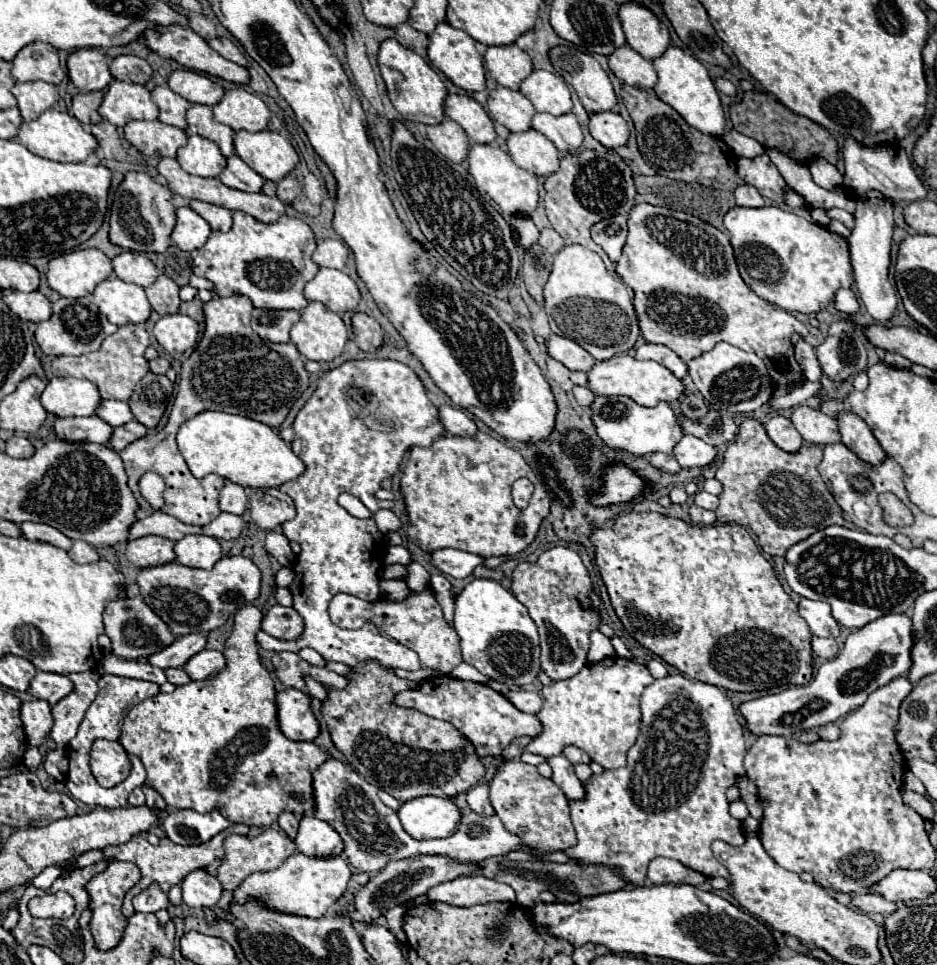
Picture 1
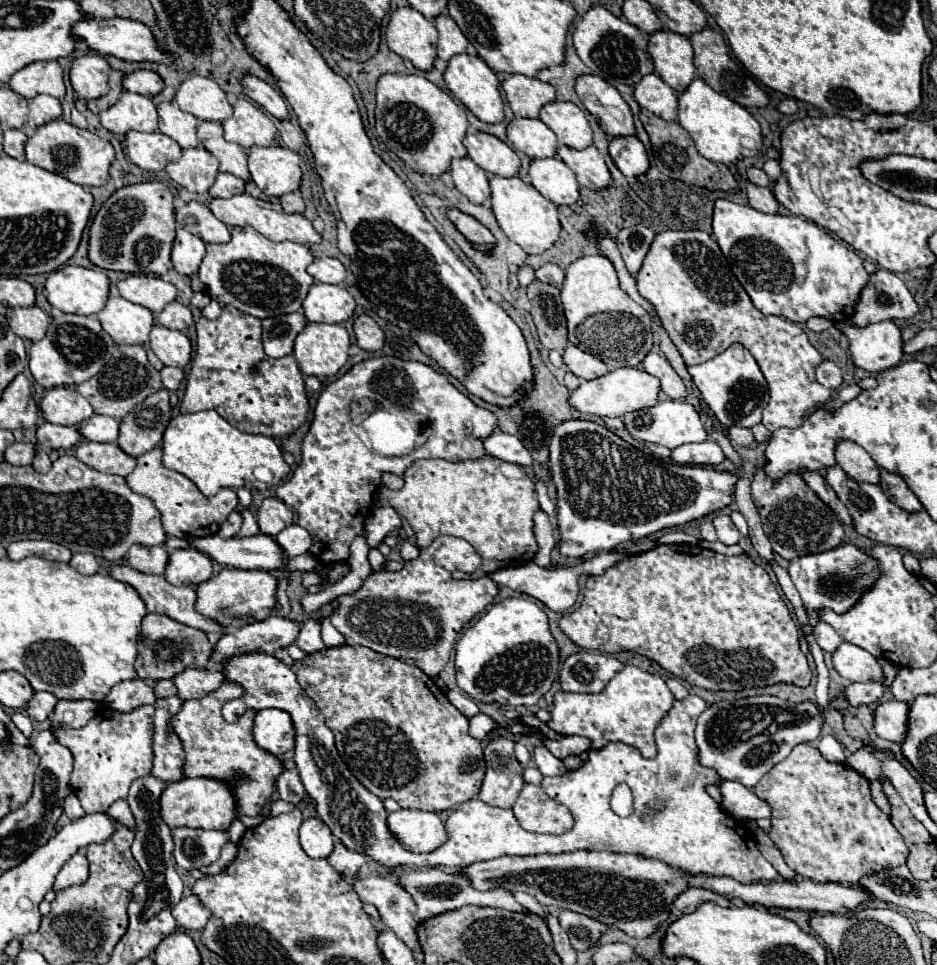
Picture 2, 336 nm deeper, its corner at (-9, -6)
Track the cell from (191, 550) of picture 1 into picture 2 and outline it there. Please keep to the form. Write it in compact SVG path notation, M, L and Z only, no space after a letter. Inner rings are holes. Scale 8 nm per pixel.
M195 548L173 550L165 570L165 580L173 586L191 586L209 580L213 574L211 558Z

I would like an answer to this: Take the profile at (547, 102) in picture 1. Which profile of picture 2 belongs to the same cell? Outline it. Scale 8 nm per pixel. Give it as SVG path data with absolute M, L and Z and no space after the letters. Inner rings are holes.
M549 102L541 108L539 118L555 132L561 144L571 148L587 148L593 142L591 126L579 106L573 102Z

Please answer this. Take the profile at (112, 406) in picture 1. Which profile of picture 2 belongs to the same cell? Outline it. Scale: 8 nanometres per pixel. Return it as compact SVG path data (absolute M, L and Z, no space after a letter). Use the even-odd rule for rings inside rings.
M95 414L85 424L81 422L77 426L77 430L81 432L81 436L85 440L93 440L93 442L115 442L117 436L119 436L119 420L115 420L111 416Z

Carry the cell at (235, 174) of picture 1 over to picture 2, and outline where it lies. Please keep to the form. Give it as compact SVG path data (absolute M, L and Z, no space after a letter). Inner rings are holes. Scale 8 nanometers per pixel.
M221 172L215 180L215 184L209 188L209 194L213 198L231 198L235 194L241 194L245 190L245 180L235 178L233 174Z

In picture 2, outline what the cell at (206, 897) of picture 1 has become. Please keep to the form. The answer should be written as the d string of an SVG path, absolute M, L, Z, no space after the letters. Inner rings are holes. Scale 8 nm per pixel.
M195 894L185 896L175 908L173 908L173 916L177 920L179 926L183 926L185 930L203 930L203 926L209 922L211 918L211 910L207 910L199 898L195 898Z

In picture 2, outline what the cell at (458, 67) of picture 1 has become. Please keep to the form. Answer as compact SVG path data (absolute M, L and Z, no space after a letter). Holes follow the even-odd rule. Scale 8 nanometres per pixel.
M467 52L455 54L455 58L449 60L443 78L445 78L449 92L455 98L459 98L479 120L491 122L491 124L497 124L503 120L503 102L501 102L501 94L499 94L499 80L497 80L495 72L479 56L471 56Z

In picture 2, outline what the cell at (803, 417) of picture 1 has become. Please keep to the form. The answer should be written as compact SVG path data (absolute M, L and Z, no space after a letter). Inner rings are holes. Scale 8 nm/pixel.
M837 442L835 444L835 460L847 472L849 478L857 482L879 482L879 466L875 460L855 442Z

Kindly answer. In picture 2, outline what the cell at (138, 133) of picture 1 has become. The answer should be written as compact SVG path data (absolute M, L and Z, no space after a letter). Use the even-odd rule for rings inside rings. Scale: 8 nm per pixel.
M131 130L127 132L125 142L127 142L129 160L149 172L165 170L165 166L173 160L179 160L183 152L181 146L173 138L161 132L147 134L147 132Z

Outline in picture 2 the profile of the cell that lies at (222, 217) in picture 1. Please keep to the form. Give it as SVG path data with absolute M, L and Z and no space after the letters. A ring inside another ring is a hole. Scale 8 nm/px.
M189 202L183 208L179 208L175 212L177 224L185 230L189 230L191 234L199 236L203 242L229 242L231 240L231 232L227 228L227 224L223 224L221 220L217 220L211 210L201 204L201 202Z

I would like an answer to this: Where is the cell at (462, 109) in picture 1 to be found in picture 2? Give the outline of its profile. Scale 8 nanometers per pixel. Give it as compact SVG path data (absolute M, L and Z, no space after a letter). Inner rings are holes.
M469 132L465 136L469 158L489 174L515 176L519 170L519 156L511 146L487 132Z

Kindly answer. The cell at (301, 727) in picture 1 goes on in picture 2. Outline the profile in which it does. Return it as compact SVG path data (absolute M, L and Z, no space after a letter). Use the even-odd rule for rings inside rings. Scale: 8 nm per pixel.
M275 708L259 710L253 724L253 738L263 750L283 758L295 748L295 726L291 726L291 714Z

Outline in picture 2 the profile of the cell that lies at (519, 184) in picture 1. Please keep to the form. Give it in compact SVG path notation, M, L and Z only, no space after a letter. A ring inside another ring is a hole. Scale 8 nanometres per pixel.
M495 174L489 178L489 186L491 186L493 214L509 240L517 242L527 254L541 254L547 248L551 248L553 242L557 242L561 232L561 224L557 218L557 204L543 198L537 188L523 182L519 176L503 178Z

